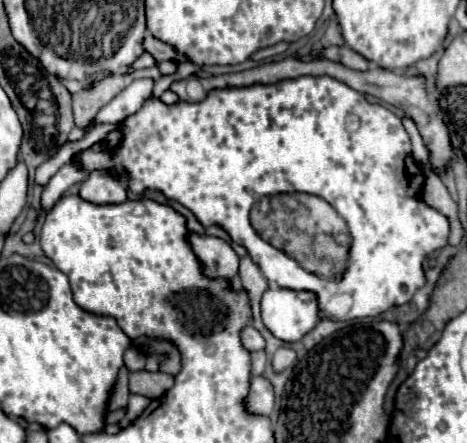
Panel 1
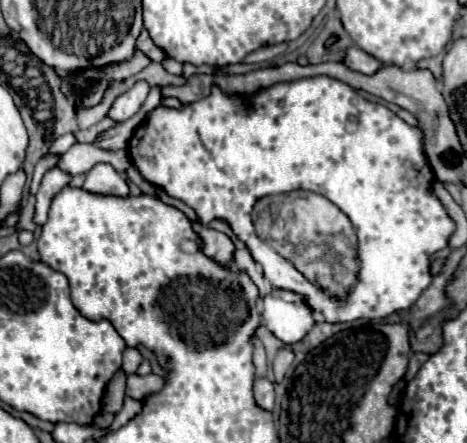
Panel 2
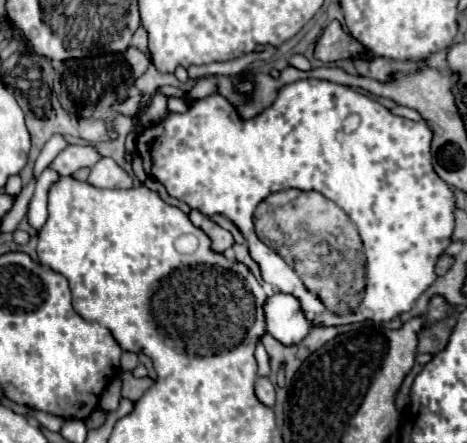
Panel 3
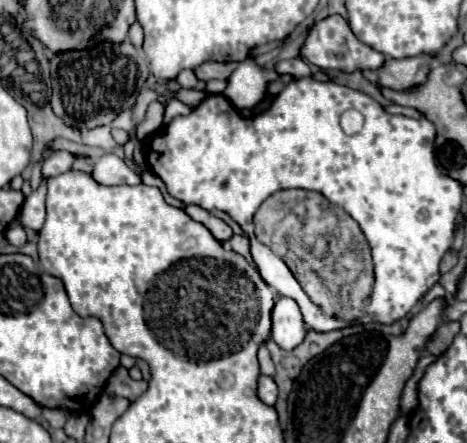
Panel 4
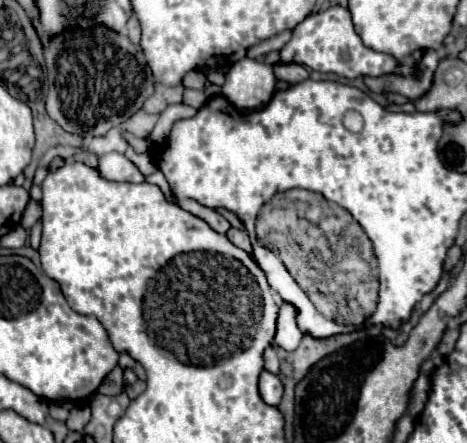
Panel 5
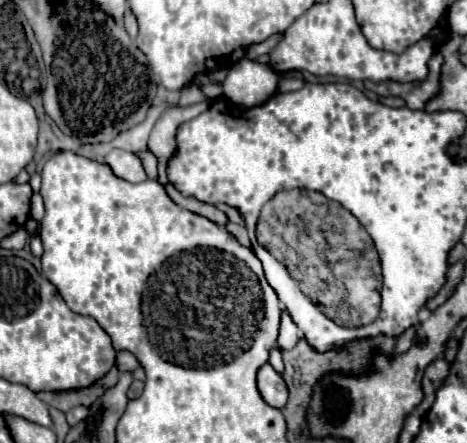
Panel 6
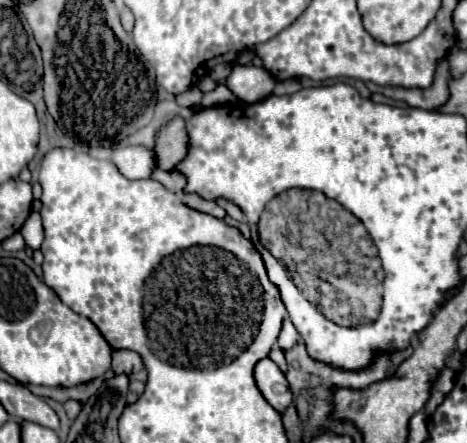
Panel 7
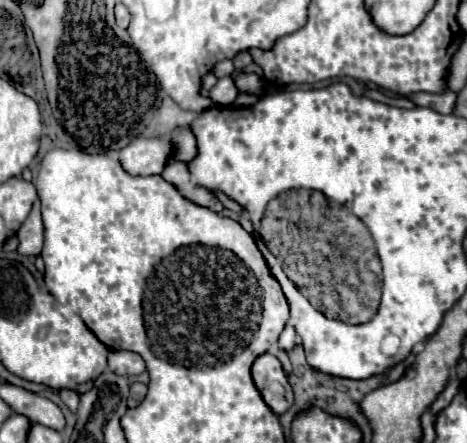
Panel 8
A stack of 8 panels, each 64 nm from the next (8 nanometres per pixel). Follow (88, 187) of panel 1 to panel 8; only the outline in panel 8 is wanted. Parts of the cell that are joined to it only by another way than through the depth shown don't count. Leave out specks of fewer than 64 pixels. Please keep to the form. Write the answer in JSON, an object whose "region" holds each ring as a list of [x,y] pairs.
{"region":[[[136,138],[120,150],[120,164],[130,176],[152,176],[162,172],[172,152],[172,144],[164,138]]]}

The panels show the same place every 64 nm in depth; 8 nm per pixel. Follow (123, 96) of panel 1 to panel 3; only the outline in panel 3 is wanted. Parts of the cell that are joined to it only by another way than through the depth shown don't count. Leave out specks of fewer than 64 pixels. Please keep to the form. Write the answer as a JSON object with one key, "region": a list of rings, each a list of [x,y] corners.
{"region":[[[140,92],[130,94],[128,100],[124,100],[124,102],[120,102],[120,104],[116,106],[116,112],[118,112],[120,116],[132,116],[132,114],[138,110],[140,100],[142,100],[142,94],[140,94]]]}

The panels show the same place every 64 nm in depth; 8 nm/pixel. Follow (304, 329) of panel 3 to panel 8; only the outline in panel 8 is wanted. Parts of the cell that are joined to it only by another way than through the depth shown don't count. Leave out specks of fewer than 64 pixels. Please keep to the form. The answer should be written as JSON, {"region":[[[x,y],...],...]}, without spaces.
{"region":[[[286,324],[286,326],[284,326],[284,330],[282,330],[282,334],[280,334],[278,344],[280,344],[280,348],[282,348],[282,350],[286,350],[286,352],[294,348],[294,344],[296,344],[296,330],[294,330],[290,324]]]}

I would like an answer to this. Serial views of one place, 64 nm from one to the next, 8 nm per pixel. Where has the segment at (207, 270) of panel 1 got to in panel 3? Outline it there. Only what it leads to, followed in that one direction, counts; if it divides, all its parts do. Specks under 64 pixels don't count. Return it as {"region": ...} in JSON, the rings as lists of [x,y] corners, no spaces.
{"region":[[[192,210],[190,212],[190,220],[196,228],[200,228],[210,240],[212,240],[212,250],[218,252],[218,254],[224,254],[228,248],[234,246],[234,240],[232,240],[232,234],[224,228],[220,228],[218,224],[214,224],[210,218],[206,218],[204,214]]]}

